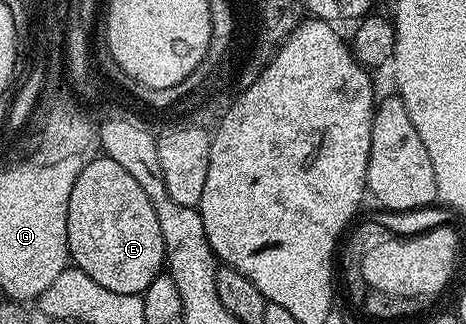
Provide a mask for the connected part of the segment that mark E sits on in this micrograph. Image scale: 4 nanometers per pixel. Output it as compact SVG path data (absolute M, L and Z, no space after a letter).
M95 157L84 164L83 171L76 177L76 185L72 185L72 197L68 197L66 244L73 266L88 273L96 285L112 289L112 293L142 295L148 285L152 285L152 281L156 281L156 277L164 271L166 246L160 233L156 209L152 209L148 193L140 189L140 181L136 181L136 177L132 177L124 165L105 157Z

